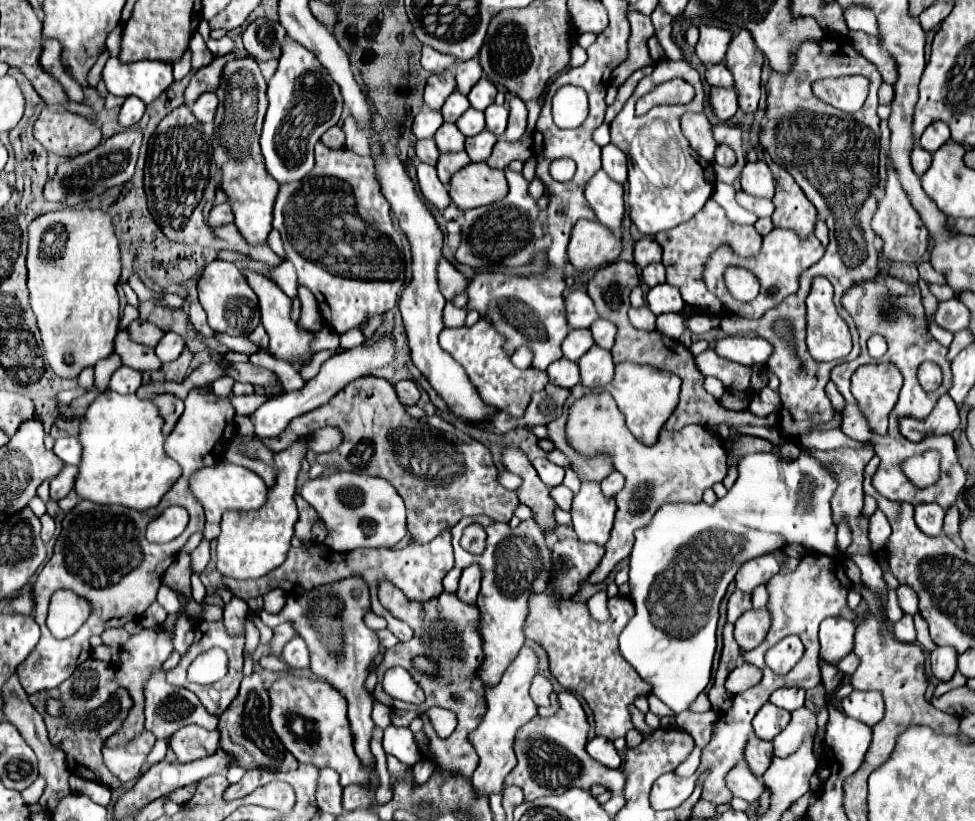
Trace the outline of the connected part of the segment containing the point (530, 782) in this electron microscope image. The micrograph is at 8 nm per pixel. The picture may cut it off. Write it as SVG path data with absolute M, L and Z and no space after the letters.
M562 691L558 699L560 711L556 715L546 719L534 717L516 733L514 751L518 757L518 765L506 777L506 785L520 787L524 791L526 801L532 801L542 795L562 795L572 787L590 789L594 783L604 785L612 793L622 793L626 775L620 769L614 771L600 765L584 749L588 735L588 719L580 701L570 691Z

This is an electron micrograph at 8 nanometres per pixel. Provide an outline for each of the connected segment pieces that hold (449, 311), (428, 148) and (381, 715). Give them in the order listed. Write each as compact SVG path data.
M446 303L444 307L444 325L446 327L464 327L468 309L458 309L452 303Z
M430 137L430 139L418 139L416 141L416 155L420 161L424 161L428 165L436 165L440 151L438 151L434 139Z
M374 703L374 711L372 711L372 721L376 723L376 727L380 729L386 729L392 725L390 721L390 707L384 707L382 703Z

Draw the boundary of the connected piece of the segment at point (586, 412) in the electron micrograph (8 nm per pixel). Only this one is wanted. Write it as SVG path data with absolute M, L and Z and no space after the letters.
M608 393L586 395L578 399L570 407L566 435L572 447L576 447L584 455L610 453L616 471L626 477L624 489L616 495L618 511L614 519L612 537L606 543L606 555L602 557L600 565L590 573L586 583L602 583L608 573L630 555L634 547L634 531L638 527L644 527L664 503L700 503L702 493L714 483L720 483L728 471L726 451L720 439L700 425L688 425L680 431L662 429L654 445L640 445L628 431L624 415Z

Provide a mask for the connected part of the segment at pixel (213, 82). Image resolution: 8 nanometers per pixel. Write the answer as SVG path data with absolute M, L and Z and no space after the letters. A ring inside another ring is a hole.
M228 53L228 55L222 55L222 57L216 57L208 67L202 67L194 73L184 97L186 97L186 105L190 107L202 93L206 91L216 91L216 87L220 87L220 75L224 73L224 63L236 59L234 53Z

